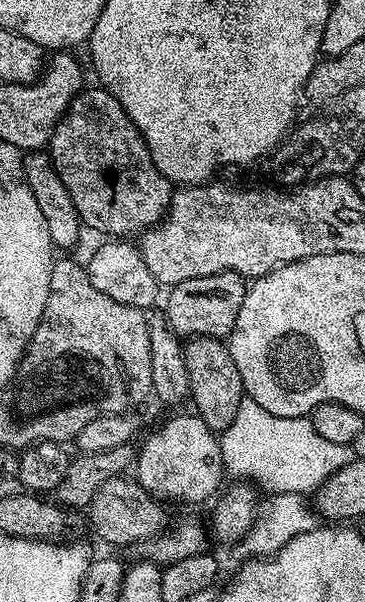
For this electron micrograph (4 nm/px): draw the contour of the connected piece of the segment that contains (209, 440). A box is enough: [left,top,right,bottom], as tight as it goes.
[136,415,223,504]

